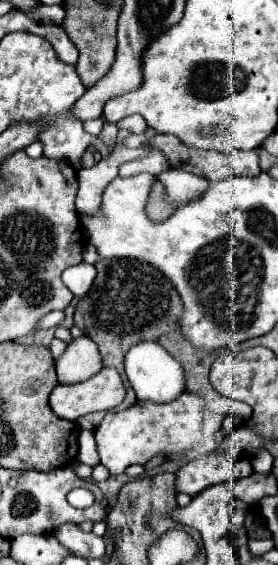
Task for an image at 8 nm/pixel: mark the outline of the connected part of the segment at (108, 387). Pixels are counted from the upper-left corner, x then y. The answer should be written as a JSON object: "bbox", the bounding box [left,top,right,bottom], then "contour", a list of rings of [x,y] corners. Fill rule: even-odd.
{"bbox":[50,369,126,421],"contour":[[[102,369],[94,377],[74,385],[56,385],[50,395],[52,411],[68,421],[92,411],[110,411],[122,403],[126,391],[118,371]]]}

